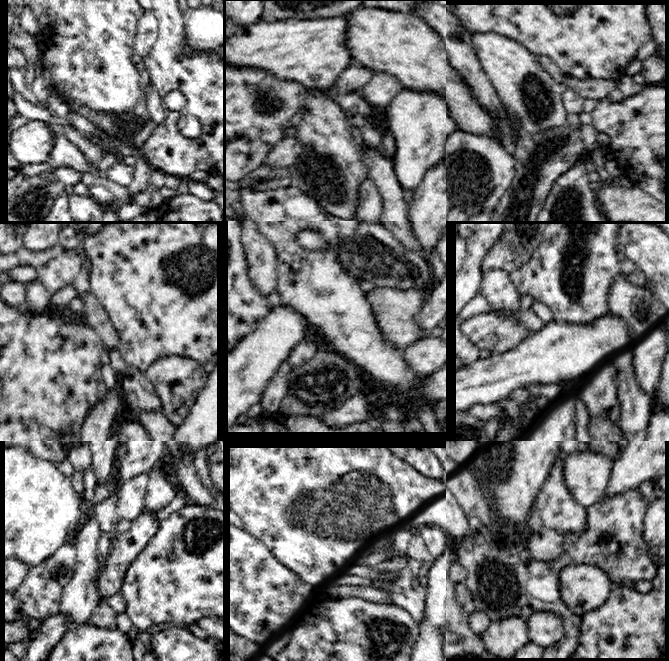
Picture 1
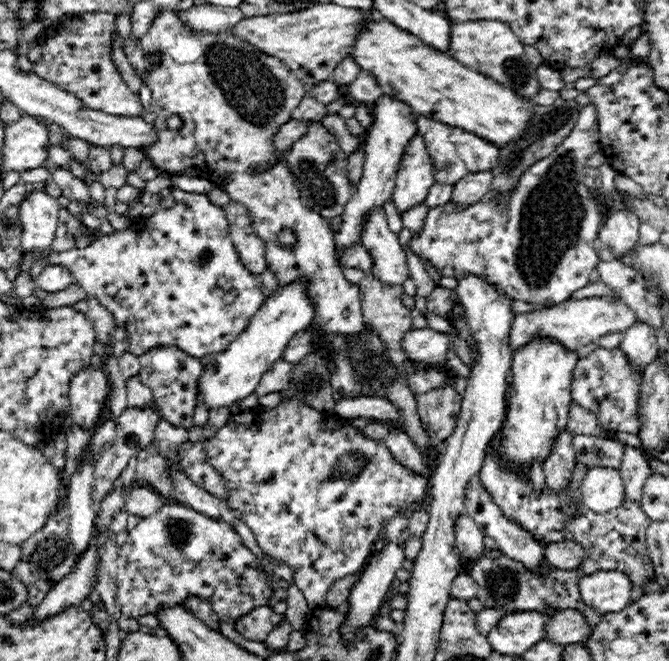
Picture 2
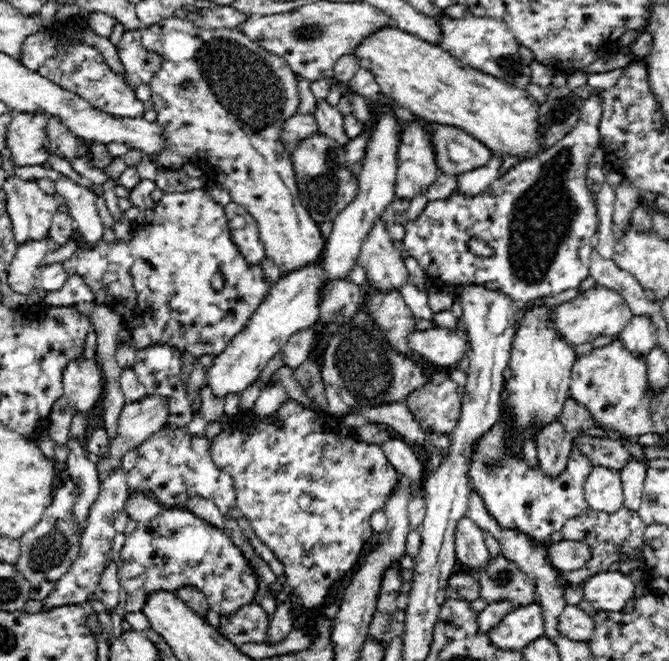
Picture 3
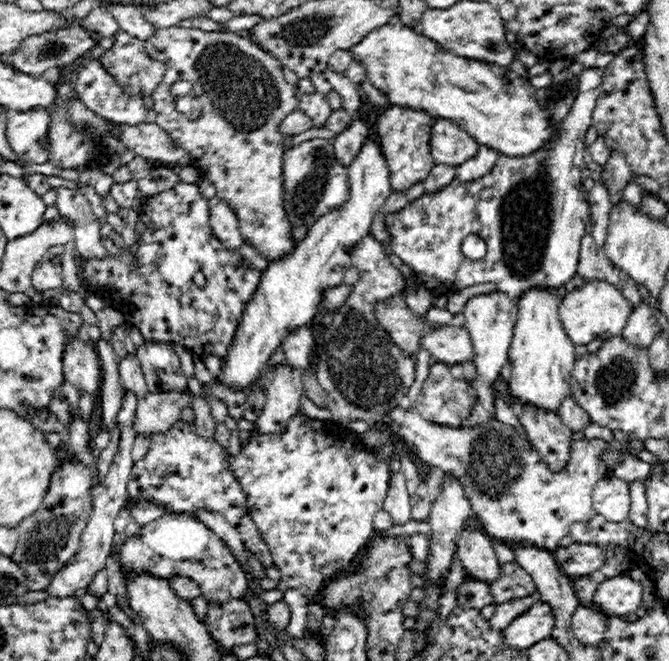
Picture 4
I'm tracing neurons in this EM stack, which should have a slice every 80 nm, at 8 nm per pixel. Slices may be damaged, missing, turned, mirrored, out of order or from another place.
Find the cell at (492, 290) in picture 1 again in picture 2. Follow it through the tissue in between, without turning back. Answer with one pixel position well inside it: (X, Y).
(489, 315)

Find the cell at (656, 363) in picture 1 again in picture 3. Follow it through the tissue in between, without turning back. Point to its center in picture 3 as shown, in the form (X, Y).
(640, 336)

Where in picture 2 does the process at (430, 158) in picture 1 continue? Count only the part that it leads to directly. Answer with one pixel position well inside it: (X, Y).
(385, 143)

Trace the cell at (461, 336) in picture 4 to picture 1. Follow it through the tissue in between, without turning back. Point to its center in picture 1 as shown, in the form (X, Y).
(428, 356)

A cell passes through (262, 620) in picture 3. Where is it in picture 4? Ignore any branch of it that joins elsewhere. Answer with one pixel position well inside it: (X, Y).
(232, 624)

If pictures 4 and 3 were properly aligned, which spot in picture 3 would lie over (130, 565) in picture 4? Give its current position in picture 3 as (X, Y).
(134, 568)

